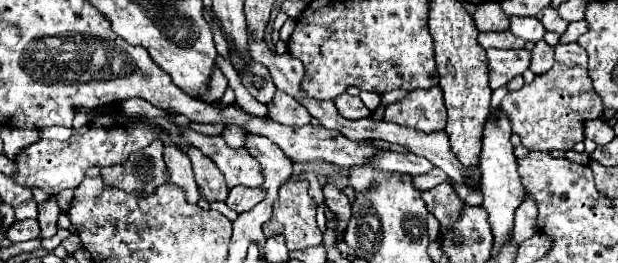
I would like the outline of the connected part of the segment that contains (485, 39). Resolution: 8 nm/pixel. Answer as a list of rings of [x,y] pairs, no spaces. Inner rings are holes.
[[[480,32],[478,36],[482,48],[524,48],[526,40],[514,36],[512,32]]]

